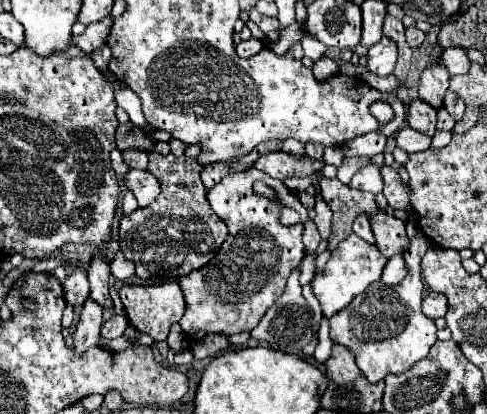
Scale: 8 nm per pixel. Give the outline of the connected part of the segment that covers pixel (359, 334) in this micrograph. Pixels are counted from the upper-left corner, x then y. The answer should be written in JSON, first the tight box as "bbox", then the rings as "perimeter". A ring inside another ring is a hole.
{"bbox":[330,232,436,384],"perimeter":[[[418,232],[404,254],[406,264],[410,266],[410,274],[404,278],[404,282],[386,286],[382,280],[378,280],[374,286],[370,286],[370,290],[366,290],[366,294],[358,294],[358,298],[354,298],[346,310],[340,310],[334,314],[334,318],[330,318],[332,340],[354,352],[358,368],[372,384],[386,378],[386,374],[402,374],[410,370],[412,364],[422,360],[430,346],[436,342],[436,324],[432,318],[422,314],[424,284],[420,274],[420,260],[428,248],[428,238]]]}

